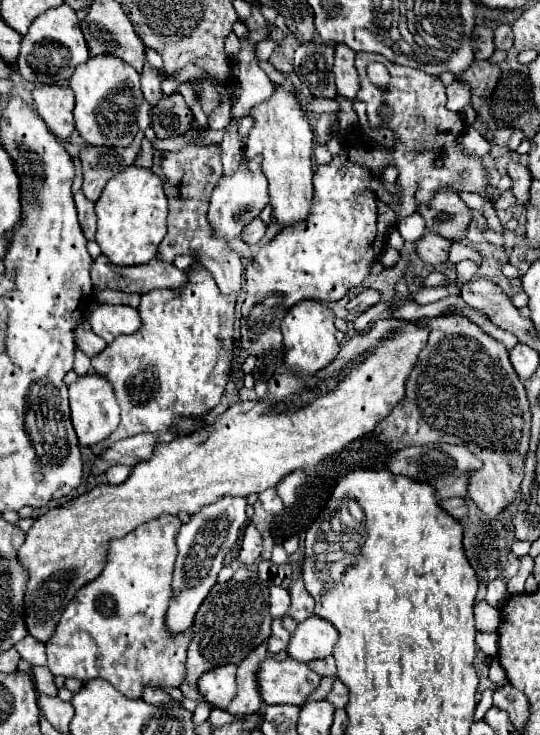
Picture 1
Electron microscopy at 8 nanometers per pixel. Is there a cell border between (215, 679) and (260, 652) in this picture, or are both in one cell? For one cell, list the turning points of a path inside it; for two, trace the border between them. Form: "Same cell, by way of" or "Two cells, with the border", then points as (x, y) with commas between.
Two cells, with the border (224, 709), (230, 703), (230, 700), (232, 700), (232, 698), (236, 696), (237, 665)

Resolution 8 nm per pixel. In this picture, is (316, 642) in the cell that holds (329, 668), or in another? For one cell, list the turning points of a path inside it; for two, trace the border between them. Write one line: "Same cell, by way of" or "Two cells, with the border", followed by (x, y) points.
Two cells, with the border (307, 664), (313, 662), (314, 660), (327, 658), (328, 656), (332, 655)

